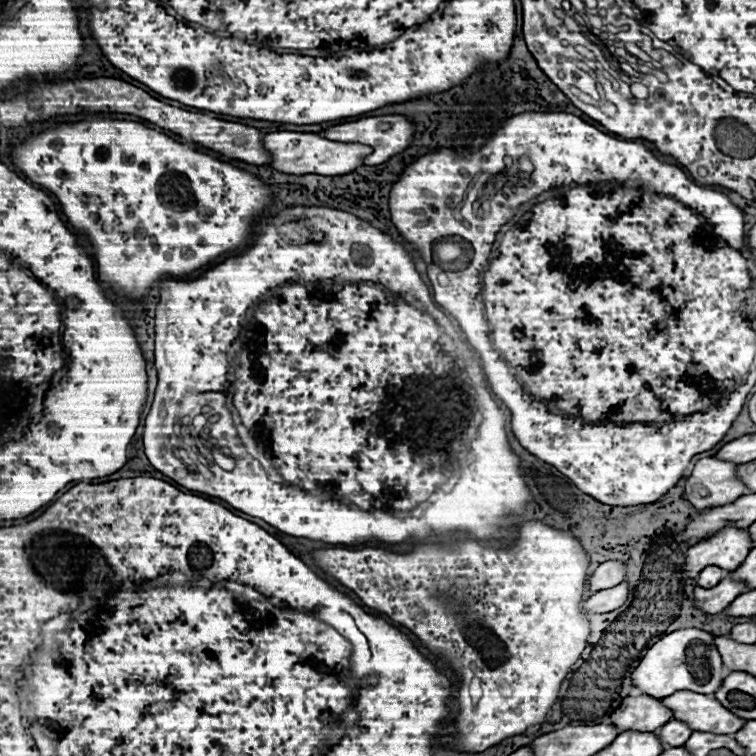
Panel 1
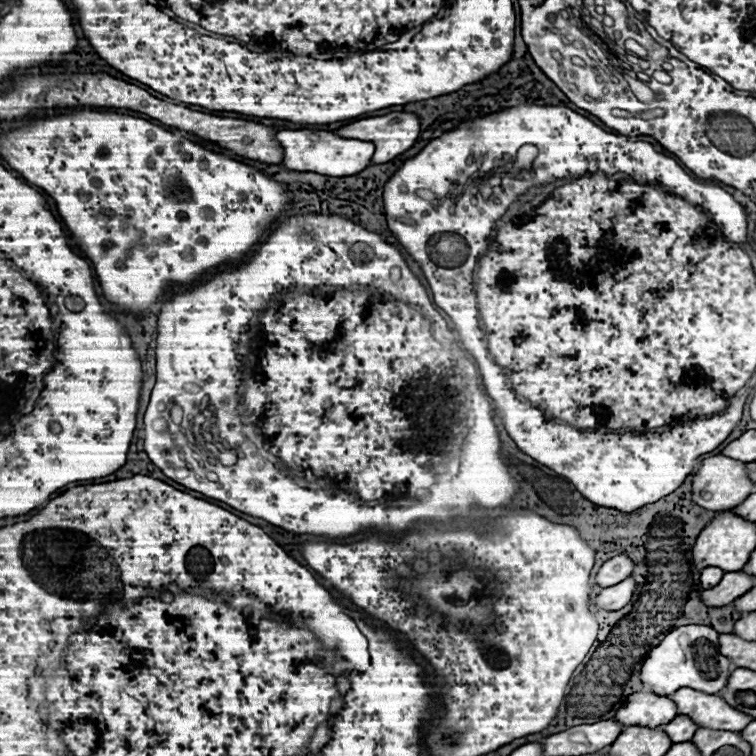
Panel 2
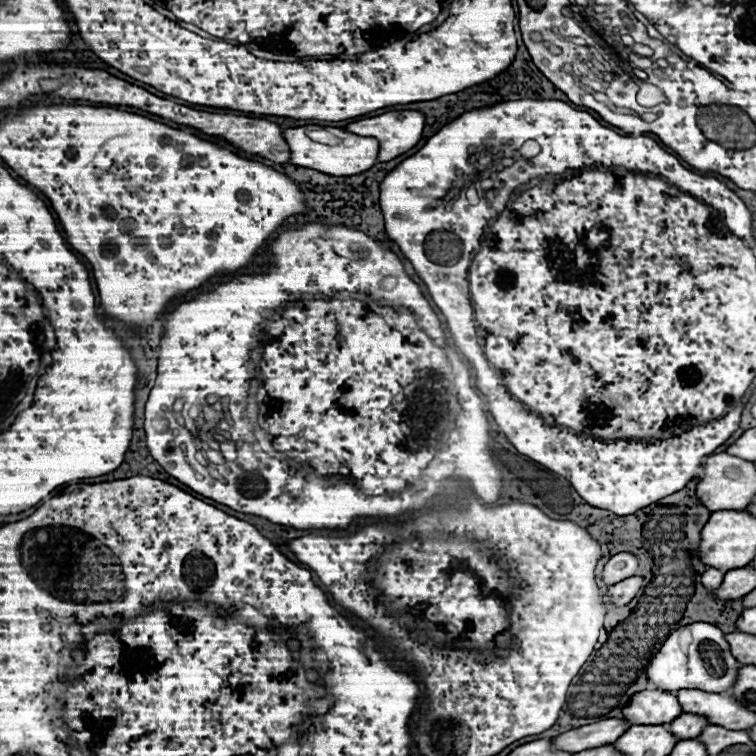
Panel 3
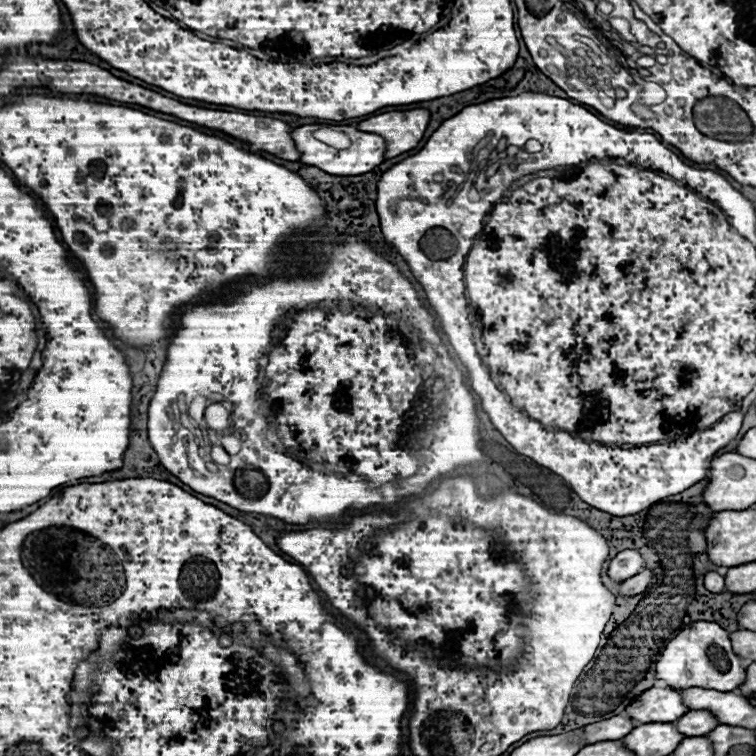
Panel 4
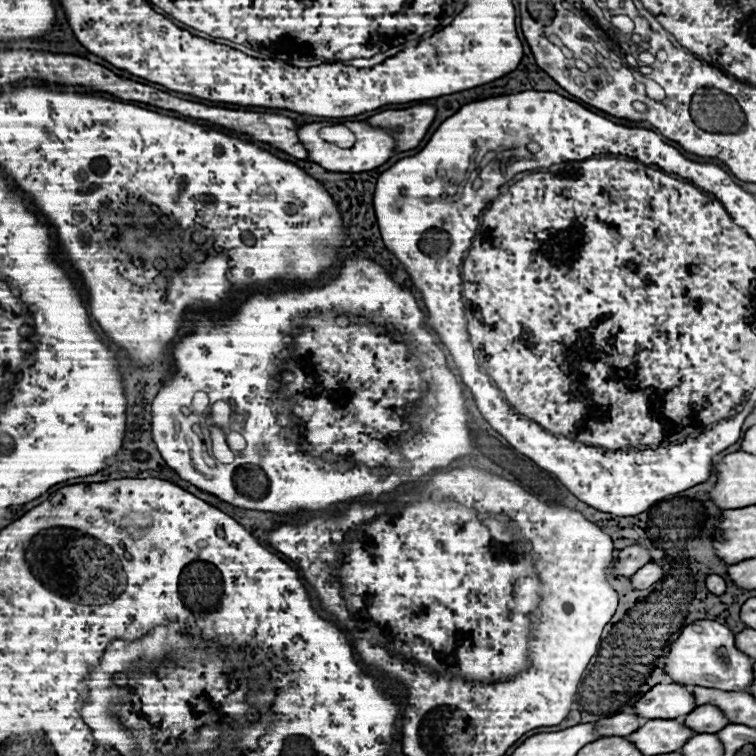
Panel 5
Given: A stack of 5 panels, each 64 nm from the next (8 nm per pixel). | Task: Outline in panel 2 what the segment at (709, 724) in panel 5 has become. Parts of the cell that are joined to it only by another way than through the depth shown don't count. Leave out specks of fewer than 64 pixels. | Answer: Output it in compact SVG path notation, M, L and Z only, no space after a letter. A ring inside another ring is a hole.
M676 716L672 722L668 722L668 724L664 726L664 732L666 732L668 738L672 740L672 744L680 744L680 742L688 742L688 740L694 736L696 728L698 728L698 726L696 726L690 718L686 718L686 716Z

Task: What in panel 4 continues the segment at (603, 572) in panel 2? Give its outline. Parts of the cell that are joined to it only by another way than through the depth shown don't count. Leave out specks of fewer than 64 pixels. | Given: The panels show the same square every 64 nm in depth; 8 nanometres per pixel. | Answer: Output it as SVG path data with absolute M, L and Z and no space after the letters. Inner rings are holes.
M622 550L620 554L616 554L610 560L608 576L614 582L622 582L622 580L632 578L634 574L638 574L642 566L644 566L644 560L642 560L640 552L636 552L636 550Z

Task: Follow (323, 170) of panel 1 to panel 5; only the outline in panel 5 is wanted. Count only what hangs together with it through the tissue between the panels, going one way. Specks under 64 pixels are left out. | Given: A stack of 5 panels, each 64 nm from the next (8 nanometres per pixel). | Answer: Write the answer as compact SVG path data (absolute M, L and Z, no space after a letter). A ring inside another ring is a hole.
M366 120L364 122L346 122L346 126L356 134L356 144L348 150L338 148L328 144L326 140L322 140L318 136L318 130L324 126L324 122L314 122L314 124L306 124L298 130L298 138L304 144L304 148L308 150L308 162L316 162L322 168L330 170L330 172L342 172L342 174L360 174L366 170L374 170L378 166L382 166L384 162L390 160L392 152L394 152L394 140L392 134L386 130L378 130L378 128L368 128Z

